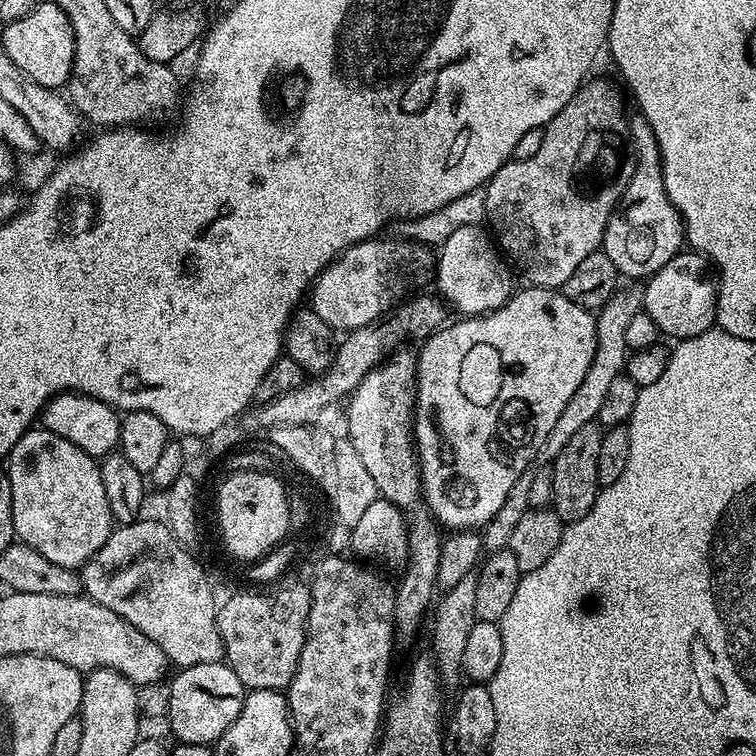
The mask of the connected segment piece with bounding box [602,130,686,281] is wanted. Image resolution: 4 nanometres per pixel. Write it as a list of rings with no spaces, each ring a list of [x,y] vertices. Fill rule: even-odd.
[[[647,130],[633,131],[630,136],[630,148],[634,153],[632,176],[628,180],[628,185],[624,187],[624,194],[620,198],[619,205],[606,226],[602,250],[606,254],[606,258],[610,258],[610,262],[614,262],[621,277],[633,276],[634,279],[643,281],[645,278],[653,276],[658,270],[662,270],[662,266],[666,266],[666,262],[670,262],[681,252],[685,247],[686,237],[684,220],[680,216],[680,211],[670,202],[670,198],[666,194],[660,165],[660,151],[654,134]]]

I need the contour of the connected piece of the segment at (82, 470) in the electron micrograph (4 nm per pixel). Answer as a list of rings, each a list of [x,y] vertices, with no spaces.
[[[33,426],[6,457],[6,471],[12,495],[12,530],[19,543],[30,546],[58,562],[58,566],[79,570],[114,531],[112,511],[106,502],[99,463],[78,446]]]

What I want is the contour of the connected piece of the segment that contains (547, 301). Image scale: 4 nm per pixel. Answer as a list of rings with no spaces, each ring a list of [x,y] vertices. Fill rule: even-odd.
[[[524,286],[521,292],[520,289],[513,291],[511,298],[501,308],[478,316],[460,318],[457,324],[452,323],[445,323],[440,331],[428,337],[418,348],[414,443],[420,462],[422,499],[428,505],[428,511],[432,513],[436,523],[445,529],[448,527],[448,530],[480,530],[490,522],[490,518],[494,518],[494,514],[498,514],[498,510],[502,510],[502,502],[506,502],[514,482],[518,482],[518,478],[522,478],[522,474],[533,467],[539,446],[545,441],[547,434],[554,427],[554,422],[561,417],[562,410],[586,377],[595,354],[596,316],[589,309],[570,302],[570,298],[566,298],[563,291]]]

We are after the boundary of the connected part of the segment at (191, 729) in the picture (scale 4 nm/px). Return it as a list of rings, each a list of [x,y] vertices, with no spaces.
[[[227,663],[199,664],[179,669],[170,680],[171,735],[181,744],[215,745],[222,734],[242,714],[246,689]]]

